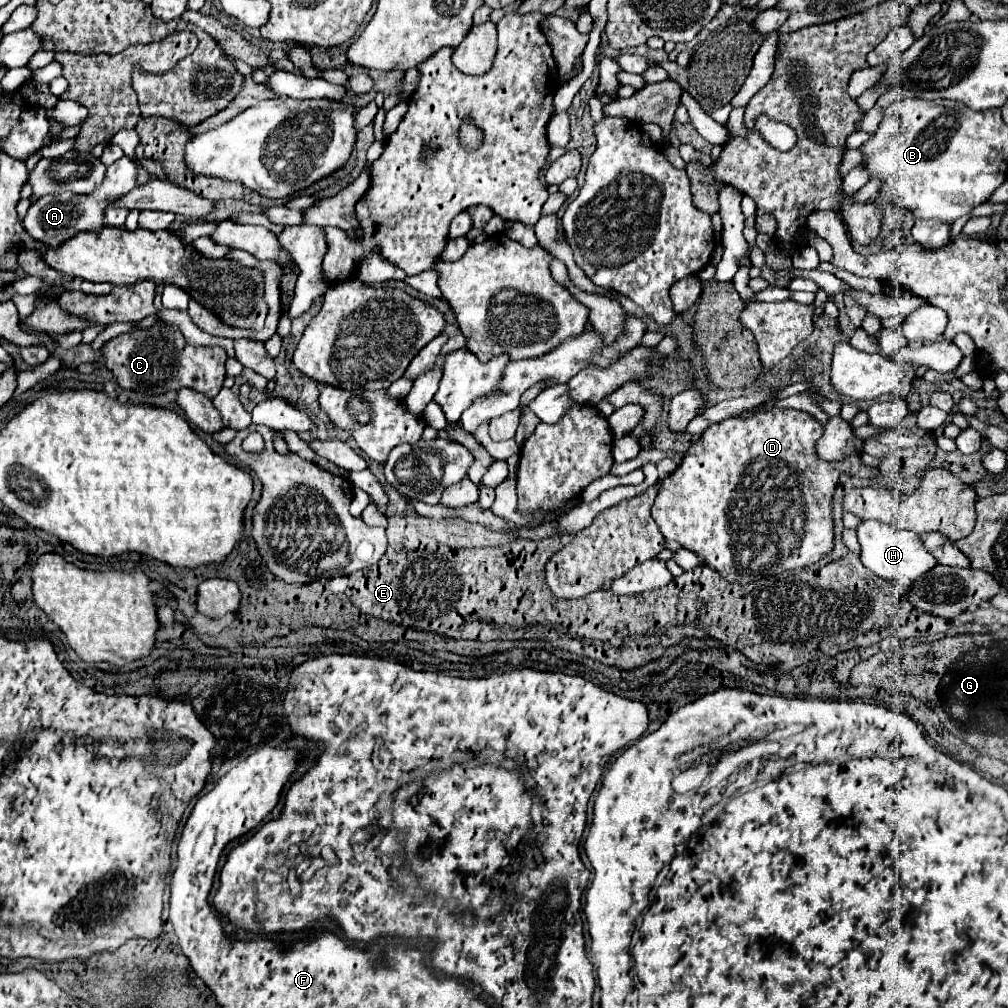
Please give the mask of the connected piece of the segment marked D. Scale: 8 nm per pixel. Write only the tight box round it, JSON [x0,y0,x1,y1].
[651,407,881,583]

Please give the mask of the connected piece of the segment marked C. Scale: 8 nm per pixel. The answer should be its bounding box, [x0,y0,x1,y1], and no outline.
[101,321,227,399]

